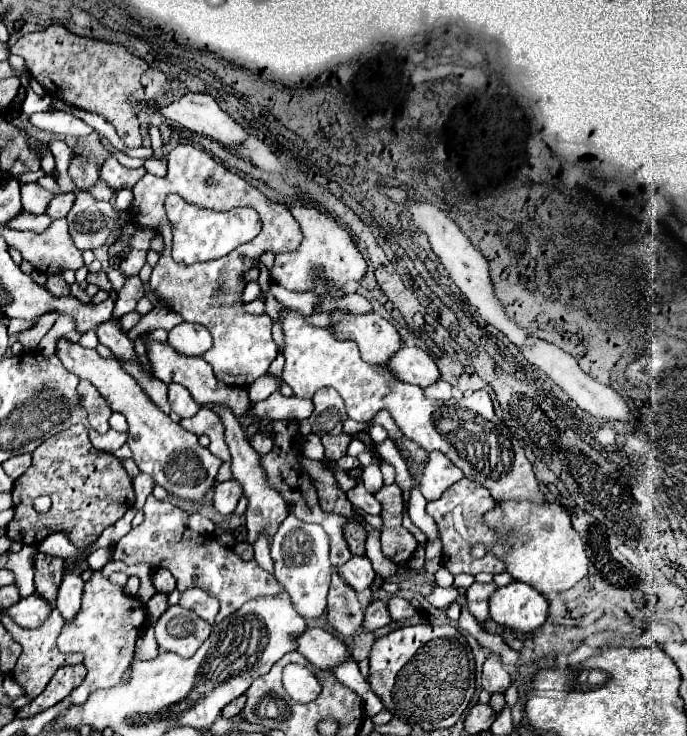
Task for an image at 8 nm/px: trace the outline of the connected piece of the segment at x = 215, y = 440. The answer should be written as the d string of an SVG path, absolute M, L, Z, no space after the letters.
M201 405L199 411L197 411L193 417L181 419L179 425L183 425L187 431L193 431L193 433L197 433L197 435L201 435L201 433L209 435L209 439L211 439L209 451L211 451L213 455L217 455L219 459L225 461L225 465L219 469L217 483L231 479L231 477L233 477L233 475L231 475L231 469L229 469L231 457L229 457L227 443L224 441L224 427L223 423L221 423L221 417L219 417L215 411L211 411L209 407Z

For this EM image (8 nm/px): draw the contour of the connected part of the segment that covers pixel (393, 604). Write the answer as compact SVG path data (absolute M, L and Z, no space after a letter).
M391 597L387 605L389 605L389 613L391 613L393 621L401 621L401 619L413 617L417 613L415 607L407 599L403 599L403 597Z

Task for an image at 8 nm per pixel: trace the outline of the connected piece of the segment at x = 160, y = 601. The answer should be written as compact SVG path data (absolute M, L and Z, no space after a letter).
M155 593L149 603L145 605L145 611L147 611L147 625L153 625L161 615L163 611L167 609L167 597L161 595L161 593Z

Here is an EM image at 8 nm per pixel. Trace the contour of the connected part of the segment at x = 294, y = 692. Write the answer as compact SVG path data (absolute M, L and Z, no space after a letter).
M287 665L283 669L282 683L287 694L300 704L307 704L317 699L321 693L319 679L311 669L303 665Z

